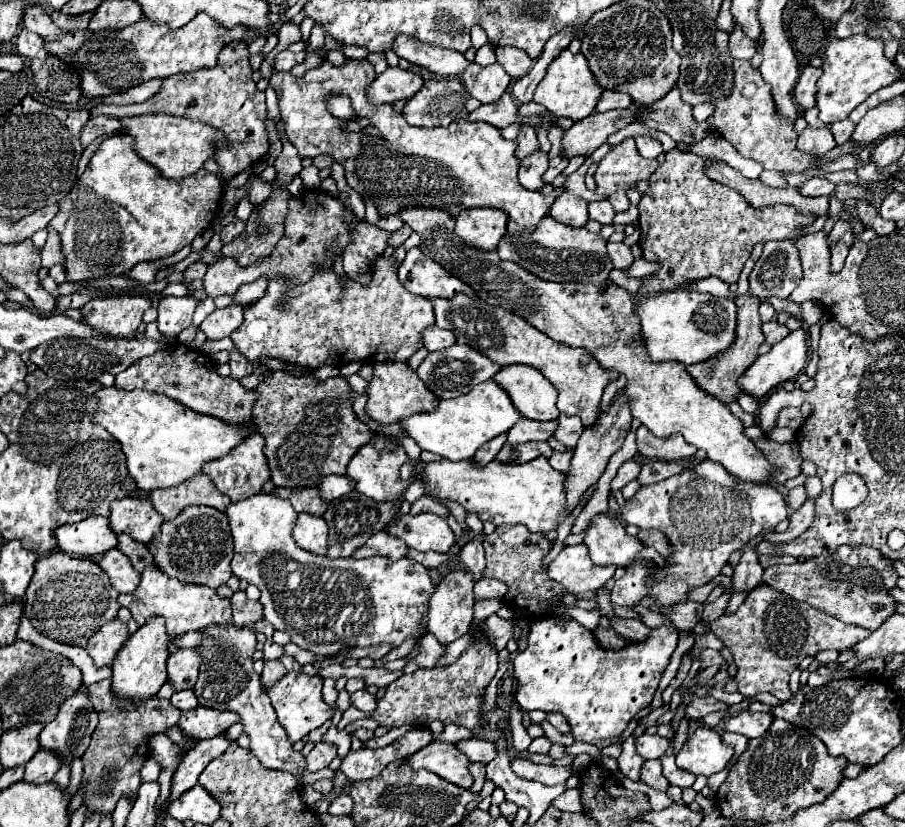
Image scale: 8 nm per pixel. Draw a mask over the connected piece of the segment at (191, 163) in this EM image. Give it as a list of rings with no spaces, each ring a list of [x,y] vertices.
[[[167,114],[159,116],[133,116],[123,118],[123,132],[131,134],[135,138],[135,150],[141,158],[145,158],[149,164],[153,164],[165,178],[169,180],[183,180],[191,174],[195,174],[209,158],[215,158],[219,132],[215,132],[211,126],[189,120],[189,118],[175,118]]]

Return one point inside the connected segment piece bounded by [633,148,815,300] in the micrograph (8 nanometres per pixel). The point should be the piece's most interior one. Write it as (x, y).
(693, 227)

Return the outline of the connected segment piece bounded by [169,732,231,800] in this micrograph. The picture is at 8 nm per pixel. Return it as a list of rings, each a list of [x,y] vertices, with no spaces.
[[[221,732],[219,736],[213,736],[211,740],[199,740],[199,744],[193,750],[187,752],[183,762],[175,770],[173,786],[171,786],[171,798],[169,800],[179,798],[185,790],[193,788],[197,784],[199,774],[205,770],[205,766],[211,760],[219,758],[227,750],[227,744],[231,744],[231,740],[227,738],[225,732]]]

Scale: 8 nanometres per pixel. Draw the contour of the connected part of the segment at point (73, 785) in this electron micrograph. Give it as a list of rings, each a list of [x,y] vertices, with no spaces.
[[[74,758],[70,762],[71,766],[71,778],[69,785],[65,788],[65,792],[69,794],[69,796],[74,796],[77,792],[83,775],[83,762],[81,758]]]

